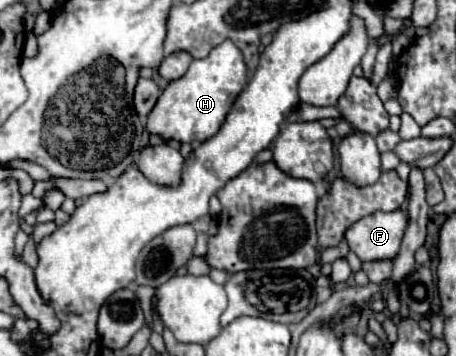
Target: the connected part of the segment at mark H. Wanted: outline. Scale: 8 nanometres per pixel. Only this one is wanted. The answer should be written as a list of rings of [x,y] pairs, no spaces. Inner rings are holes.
[[[224,40],[218,44],[208,58],[192,60],[184,78],[170,82],[160,94],[152,114],[148,118],[148,132],[162,136],[164,140],[176,142],[204,142],[212,138],[234,104],[236,96],[244,90],[248,82],[248,66],[240,48],[232,40]]]

